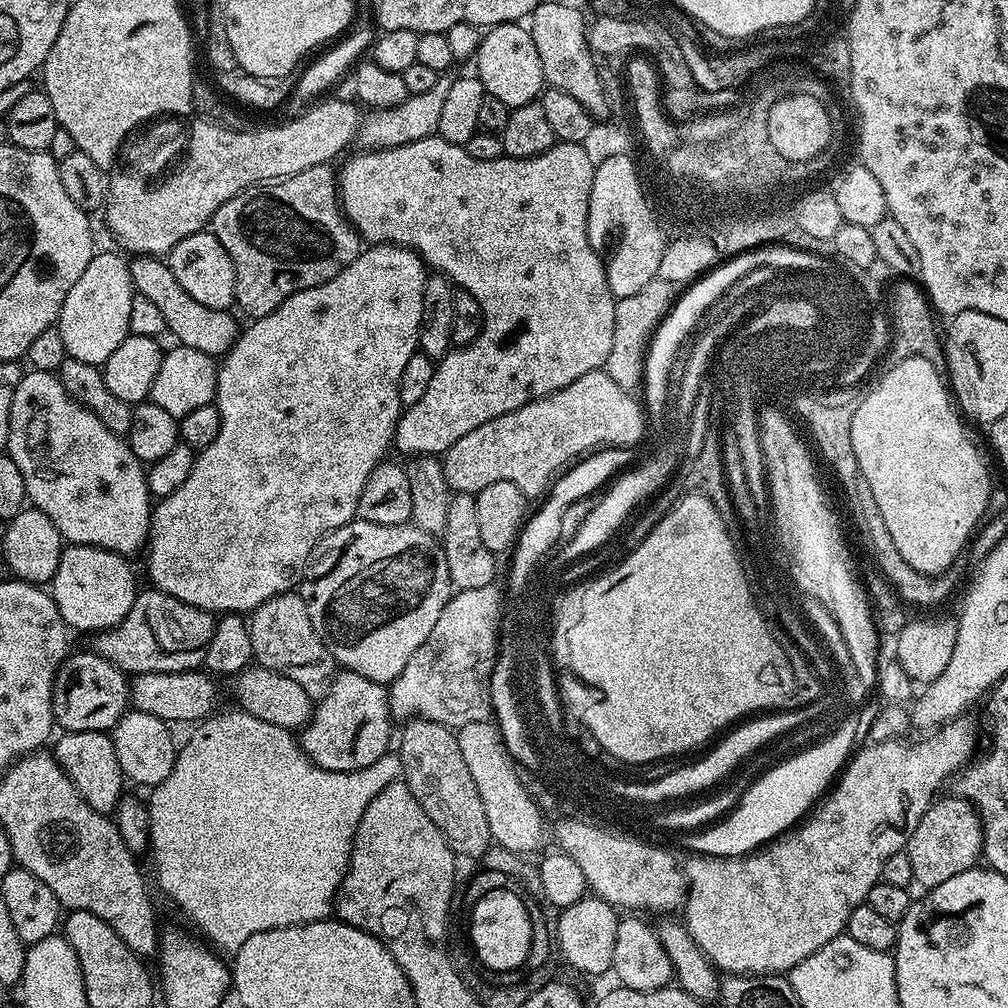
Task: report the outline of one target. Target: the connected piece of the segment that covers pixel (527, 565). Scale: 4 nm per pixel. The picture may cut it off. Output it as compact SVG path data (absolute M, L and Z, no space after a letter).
M622 448L599 449L579 459L553 481L547 496L543 499L542 503L544 504L537 511L535 509L533 514L525 521L524 528L516 540L516 546L512 552L512 555L514 555L512 564L508 567L506 576L506 578L514 578L514 580L506 580L506 592L525 591L524 580L533 575L533 572L537 569L535 566L545 559L540 555L540 552L548 544L556 546L561 541L560 527L565 509L578 500L591 497L592 492L602 485L602 487L605 487L620 471L623 471L626 466L624 465L624 455L626 455L626 452Z

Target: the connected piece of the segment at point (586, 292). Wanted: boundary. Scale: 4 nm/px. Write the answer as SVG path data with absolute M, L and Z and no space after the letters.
M439 134L434 136L427 136L426 138L418 138L418 142L410 142L406 146L394 146L393 148L377 148L375 150L360 150L357 151L357 156L352 156L345 162L341 168L338 168L338 203L340 211L344 213L344 217L348 220L359 235L361 241L367 242L369 245L373 244L396 244L399 248L409 248L410 251L416 253L429 269L435 270L439 275L448 277L456 288L464 288L470 294L474 294L474 298L478 298L478 302L482 306L482 318L484 325L480 331L480 337L472 344L467 344L465 348L453 347L442 359L436 364L434 370L434 378L430 378L430 387L426 389L426 394L422 394L422 398L418 398L418 402L407 405L401 411L400 421L396 423L396 434L394 437L395 451L400 451L404 458L415 458L417 456L434 456L439 457L441 454L450 450L450 446L454 446L454 442L458 442L458 438L462 438L466 434L470 434L470 430L478 430L478 426L482 426L486 422L490 422L494 418L498 418L502 414L510 414L514 410L518 410L522 406L526 406L530 402L534 402L543 396L549 396L551 392L562 390L562 386L570 386L570 382L574 382L578 378L582 378L582 374L590 374L591 372L601 371L607 365L610 358L610 346L614 342L614 310L616 309L617 297L612 295L610 286L606 282L606 264L602 259L601 253L590 242L588 237L588 211L590 210L590 186L594 182L594 174L596 173L594 164L587 157L586 150L583 144L565 144L563 142L556 142L551 148L545 150L534 157L510 157L502 155L496 160L479 161L477 158L472 158L464 146L459 144L451 144L440 137Z

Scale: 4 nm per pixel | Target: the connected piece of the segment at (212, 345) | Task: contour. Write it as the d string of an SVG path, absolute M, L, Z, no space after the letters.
M137 256L129 263L132 275L132 287L135 295L149 300L162 313L162 322L167 335L173 336L177 345L190 350L202 350L202 354L213 358L223 357L225 352L234 346L238 335L236 320L228 310L214 310L210 306L202 306L182 286L178 286L178 278L174 278L171 268L159 256Z

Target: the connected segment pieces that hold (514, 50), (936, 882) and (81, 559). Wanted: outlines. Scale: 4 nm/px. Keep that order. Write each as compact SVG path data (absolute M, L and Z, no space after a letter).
M520 22L494 24L487 29L481 35L474 57L475 64L474 75L482 82L485 93L498 98L498 102L510 110L535 101L546 87L542 58L538 58L538 46L534 46L531 31Z
M945 796L945 800L937 798L932 801L926 814L922 814L918 826L914 826L914 834L910 834L908 839L906 851L910 858L912 878L924 890L942 886L942 882L954 878L954 874L977 867L984 850L984 835L976 807L960 796Z
M67 545L61 551L50 595L69 629L95 634L113 628L129 613L138 587L128 563L125 557L104 548Z

